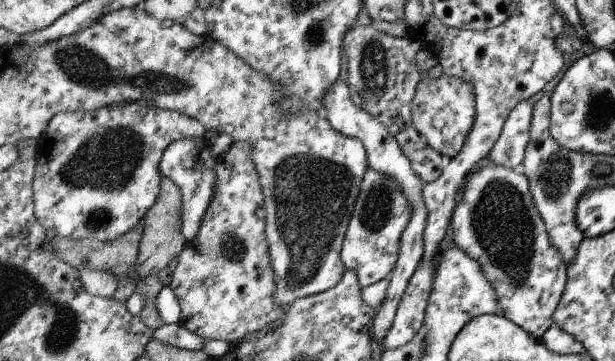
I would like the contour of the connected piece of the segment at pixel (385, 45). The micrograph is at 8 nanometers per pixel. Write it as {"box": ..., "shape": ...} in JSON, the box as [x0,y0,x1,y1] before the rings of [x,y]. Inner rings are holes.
{"box":[344,24,448,181],"shape":[[[373,24],[352,27],[344,37],[346,47],[346,65],[350,97],[354,105],[365,109],[386,126],[392,137],[401,146],[402,153],[412,162],[414,173],[422,177],[422,181],[436,181],[447,166],[448,159],[439,151],[432,149],[425,138],[414,129],[413,99],[417,95],[417,85],[421,83],[422,71],[416,61],[416,53],[422,47],[421,42],[408,36],[390,37],[380,33]]]}

